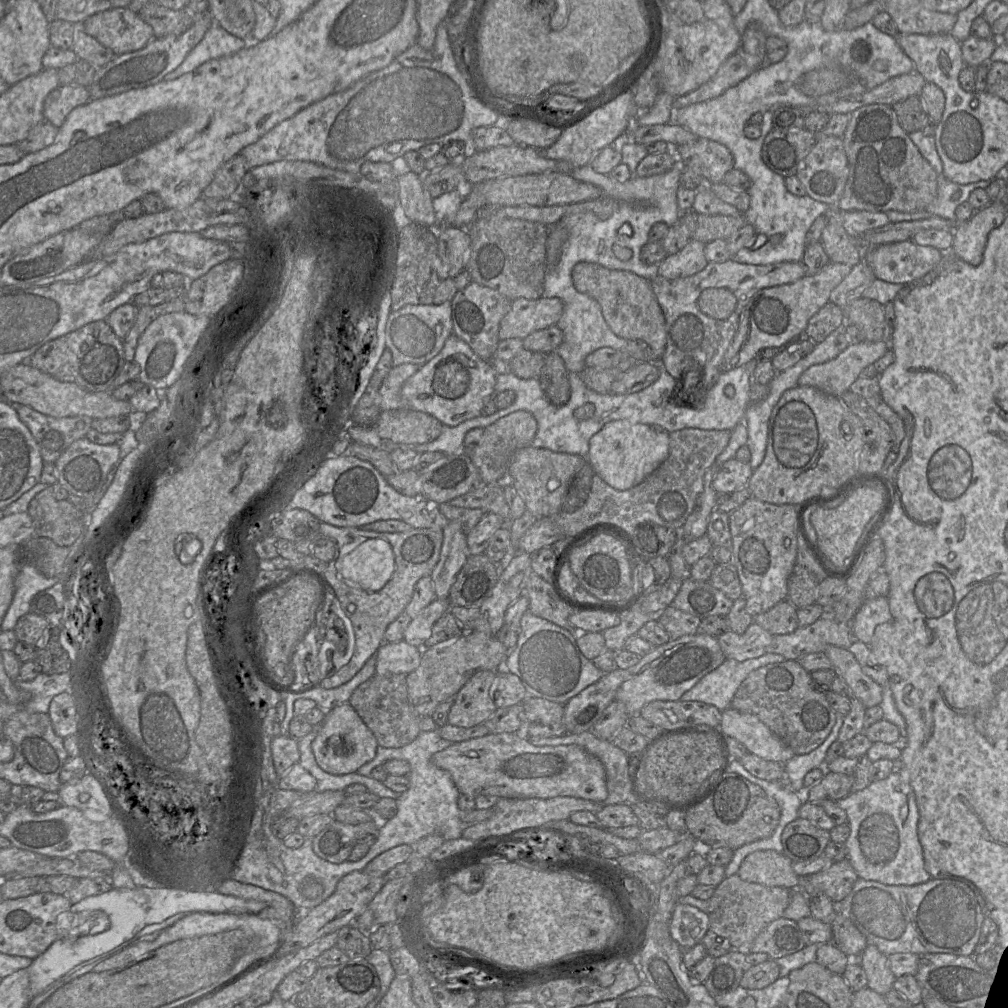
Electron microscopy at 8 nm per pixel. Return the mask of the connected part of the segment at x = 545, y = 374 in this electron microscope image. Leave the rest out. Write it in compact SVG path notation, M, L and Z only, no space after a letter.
M556 351L547 354L538 379L550 403L562 406L568 402L571 396L569 371Z

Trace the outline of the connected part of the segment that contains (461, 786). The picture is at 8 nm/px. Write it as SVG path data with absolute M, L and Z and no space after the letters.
M489 733L486 736L452 743L435 753L432 762L450 773L461 794L478 796L495 795L499 798L575 797L603 803L608 796L606 772L602 762L578 745L535 746L515 733Z

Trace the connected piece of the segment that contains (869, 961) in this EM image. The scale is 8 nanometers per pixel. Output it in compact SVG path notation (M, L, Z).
M868 944L862 954L852 960L858 961L862 966L870 989L882 996L893 989L896 977L888 966L888 956L875 945Z

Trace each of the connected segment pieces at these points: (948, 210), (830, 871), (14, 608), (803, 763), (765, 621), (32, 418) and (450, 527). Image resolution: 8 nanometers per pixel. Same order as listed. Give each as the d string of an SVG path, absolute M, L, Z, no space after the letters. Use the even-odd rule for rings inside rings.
M944 176L938 177L938 190L935 200L926 207L926 211L931 215L944 218L954 225L956 223L956 208L962 203L968 201L972 191L977 188L985 189L992 180L980 180L969 184L958 184L949 181ZM960 192L958 200L953 200L952 195Z
M847 858L832 863L828 868L801 878L799 888L807 897L810 894L824 893L832 902L838 905L847 897L858 875Z
M22 564L14 580L13 599L2 621L1 630L13 630L18 619L30 612L30 604L34 596L61 580L62 578L44 576L31 564Z
M837 715L837 720L831 733L825 741L815 750L804 755L795 755L784 764L787 774L788 786L797 793L803 793L805 775L816 768L824 767L826 753L830 746L837 740L843 725L844 716Z
M787 600L781 601L768 611L754 616L753 622L772 635L789 634L799 627L797 608Z
M11 403L36 440L44 463L55 463L76 440L84 438L94 420L88 416L54 418L20 403Z
M449 521L443 529L440 558L431 573L436 599L447 601L450 589L469 555L466 534L461 524Z

